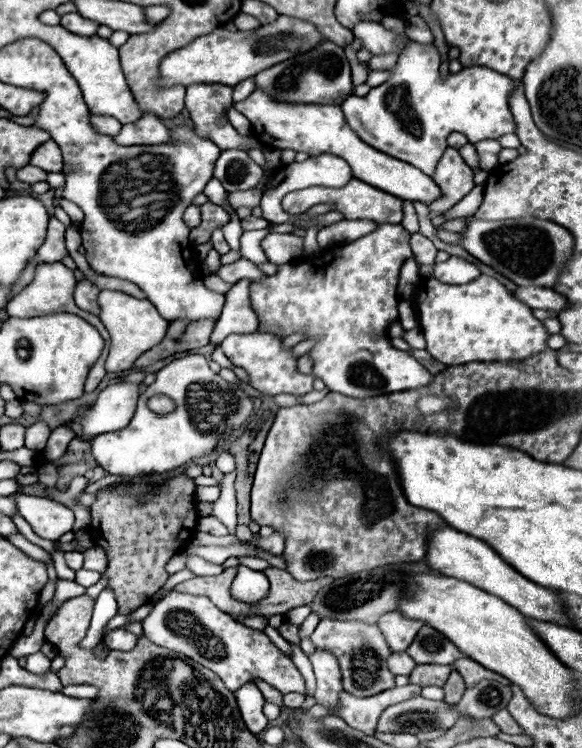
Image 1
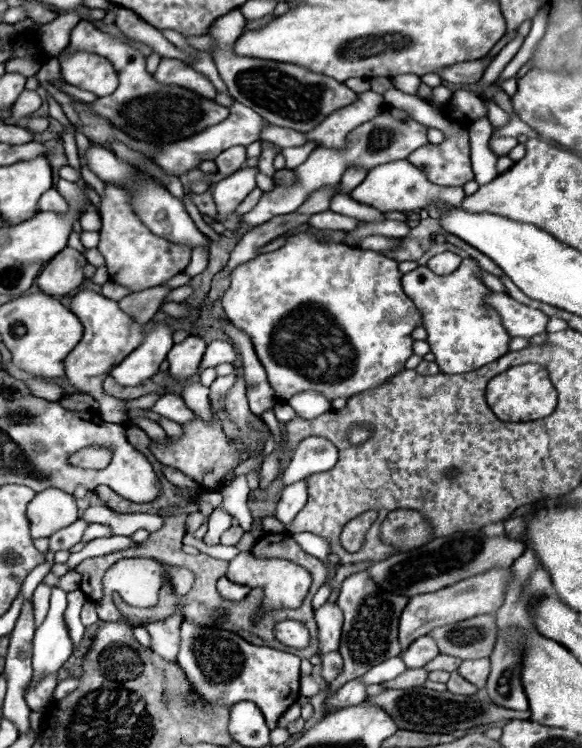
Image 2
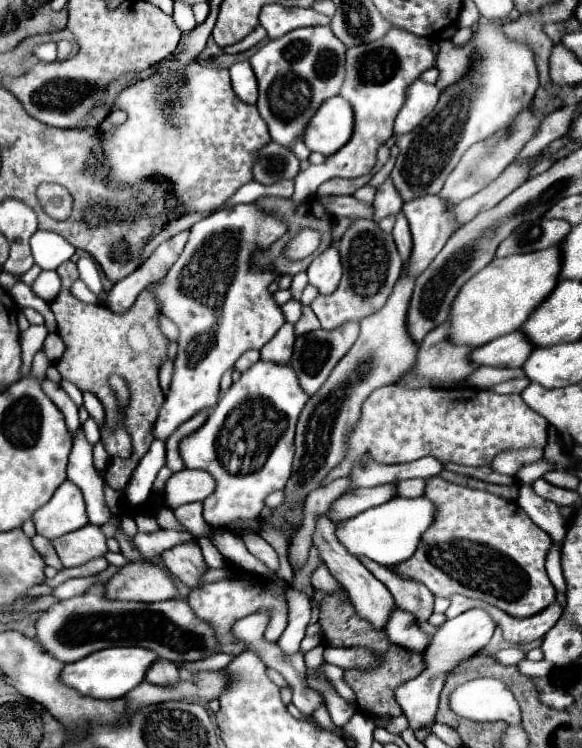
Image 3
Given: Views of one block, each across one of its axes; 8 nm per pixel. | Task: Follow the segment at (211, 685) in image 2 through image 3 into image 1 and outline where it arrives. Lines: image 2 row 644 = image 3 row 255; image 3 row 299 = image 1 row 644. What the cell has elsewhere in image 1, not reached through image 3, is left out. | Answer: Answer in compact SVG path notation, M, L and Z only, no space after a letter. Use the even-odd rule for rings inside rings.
M172 590L152 608L142 626L144 636L150 642L180 652L200 662L202 666L210 668L224 680L224 684L232 692L240 690L244 684L250 684L254 680L264 680L282 694L288 692L306 694L304 678L294 666L294 662L284 652L280 652L264 632L252 630L232 620L228 614L218 610L206 596L192 596Z

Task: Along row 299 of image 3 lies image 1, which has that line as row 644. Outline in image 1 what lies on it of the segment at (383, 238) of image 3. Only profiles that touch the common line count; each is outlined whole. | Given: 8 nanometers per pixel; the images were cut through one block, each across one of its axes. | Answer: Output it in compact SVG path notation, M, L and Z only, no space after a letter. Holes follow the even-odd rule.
M324 618L314 630L312 640L316 648L326 648L326 650L332 650L332 654L336 654L340 662L340 670L342 670L344 690L348 690L350 694L368 696L368 694L378 694L380 690L388 690L394 686L394 674L386 668L388 656L392 652L388 650L388 644L376 624L366 624L358 620Z

